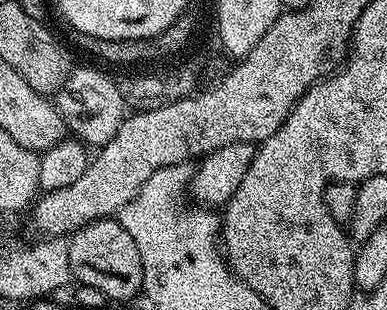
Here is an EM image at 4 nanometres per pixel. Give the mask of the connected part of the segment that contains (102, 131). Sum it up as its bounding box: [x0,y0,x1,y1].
[54,68,126,147]

